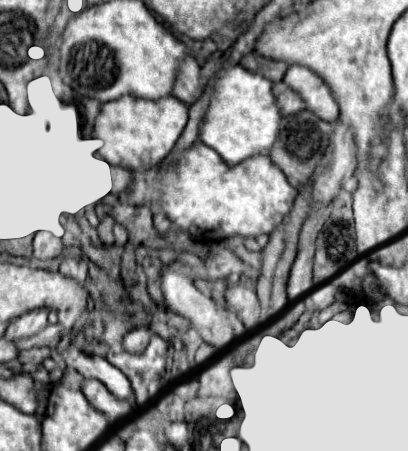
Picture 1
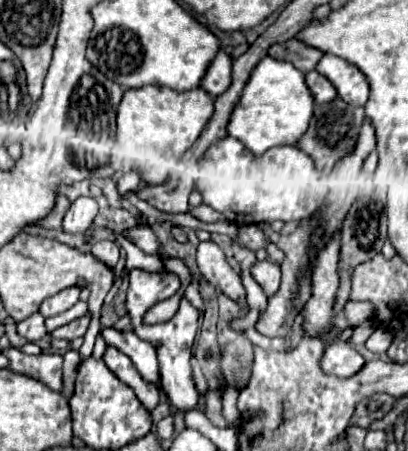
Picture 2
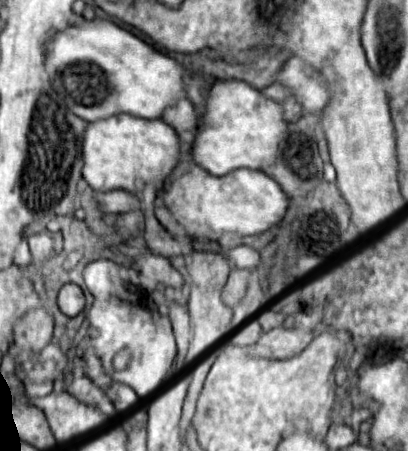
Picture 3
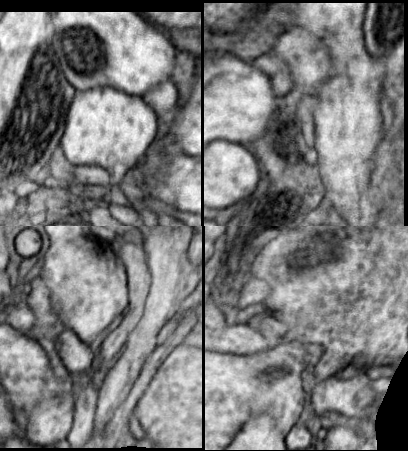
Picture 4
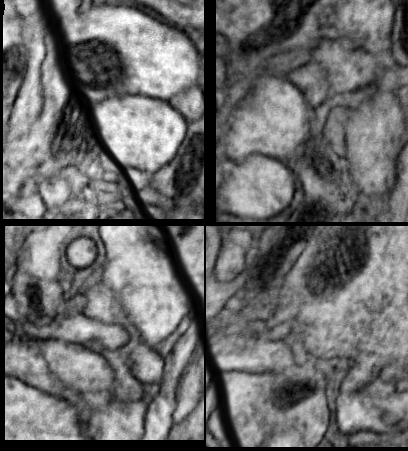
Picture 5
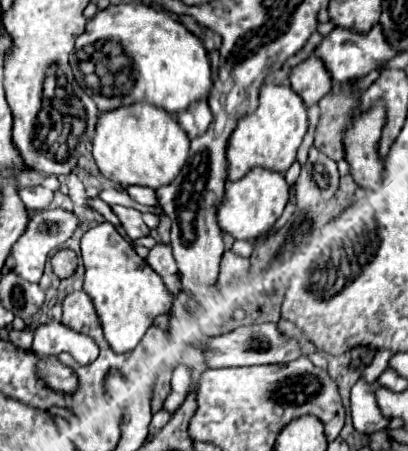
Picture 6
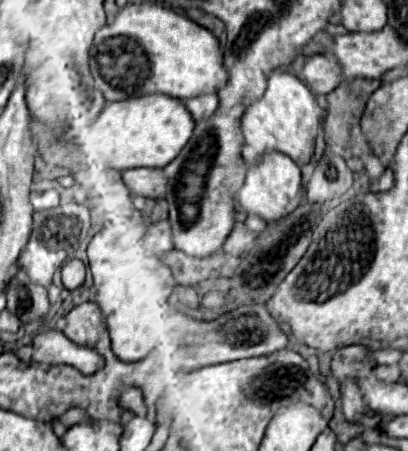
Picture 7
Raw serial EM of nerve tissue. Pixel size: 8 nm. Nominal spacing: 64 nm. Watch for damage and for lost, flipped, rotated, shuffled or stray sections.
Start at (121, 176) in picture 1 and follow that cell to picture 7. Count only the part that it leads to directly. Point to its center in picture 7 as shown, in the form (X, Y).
(146, 181)

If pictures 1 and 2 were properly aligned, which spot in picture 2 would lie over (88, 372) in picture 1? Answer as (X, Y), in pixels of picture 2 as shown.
(116, 348)

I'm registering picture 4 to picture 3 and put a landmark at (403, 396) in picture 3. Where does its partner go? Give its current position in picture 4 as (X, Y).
(362, 410)

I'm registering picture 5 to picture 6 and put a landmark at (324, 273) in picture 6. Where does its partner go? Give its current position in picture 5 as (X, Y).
(314, 276)

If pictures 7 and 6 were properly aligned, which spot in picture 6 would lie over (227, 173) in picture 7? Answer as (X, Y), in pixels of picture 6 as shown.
(216, 197)

